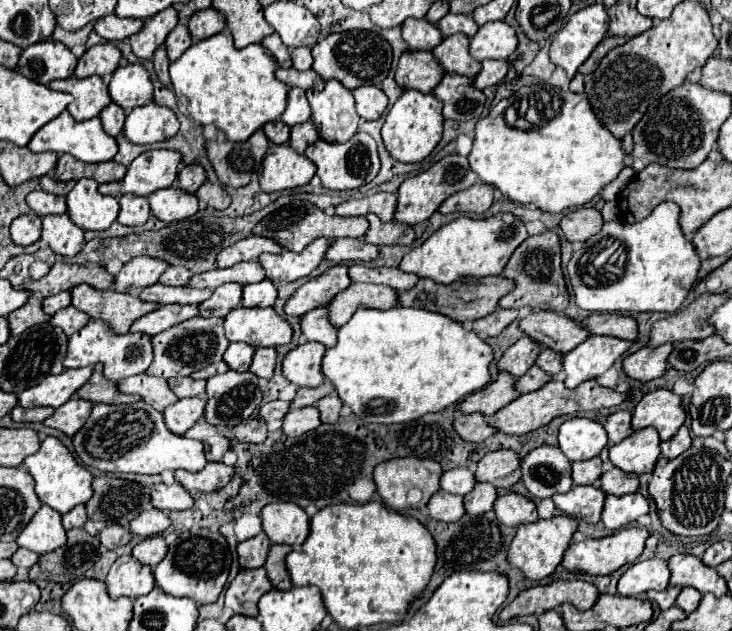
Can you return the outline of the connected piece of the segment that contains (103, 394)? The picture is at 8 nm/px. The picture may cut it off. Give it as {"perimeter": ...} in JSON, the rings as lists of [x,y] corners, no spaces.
{"perimeter":[[[100,364],[94,366],[94,372],[92,372],[90,380],[80,390],[76,390],[76,396],[84,398],[84,400],[90,400],[90,402],[102,402],[102,404],[132,404],[132,402],[142,400],[140,396],[118,394],[116,384],[104,380]]]}

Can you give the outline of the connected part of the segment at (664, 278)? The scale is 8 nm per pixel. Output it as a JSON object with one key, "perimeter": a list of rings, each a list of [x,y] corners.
{"perimeter":[[[662,202],[648,218],[640,222],[606,222],[602,230],[584,244],[574,244],[574,252],[566,270],[576,306],[588,312],[676,312],[696,282],[700,268],[700,258],[692,242],[686,240],[680,230],[678,212],[680,208],[676,204]]]}

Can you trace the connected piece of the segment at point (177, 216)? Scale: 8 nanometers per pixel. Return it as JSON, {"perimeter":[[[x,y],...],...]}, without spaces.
{"perimeter":[[[162,188],[150,196],[152,214],[162,222],[178,222],[190,218],[198,212],[198,198],[196,194],[184,192],[180,188]]]}

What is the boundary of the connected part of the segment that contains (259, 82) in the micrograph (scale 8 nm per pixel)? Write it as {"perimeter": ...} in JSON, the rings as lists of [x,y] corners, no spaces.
{"perimeter":[[[220,32],[220,34],[216,34],[216,36],[208,38],[208,40],[200,40],[200,42],[196,42],[196,44],[192,44],[192,46],[190,46],[178,60],[174,60],[174,62],[170,64],[170,78],[172,78],[172,84],[174,84],[174,92],[176,92],[176,96],[186,100],[186,108],[188,108],[188,114],[190,114],[192,120],[202,122],[204,126],[206,126],[206,124],[214,124],[214,126],[220,128],[220,130],[228,136],[228,140],[232,140],[232,142],[246,142],[256,130],[260,130],[266,122],[278,120],[278,118],[284,114],[284,110],[286,110],[286,98],[288,98],[288,90],[290,90],[290,88],[288,88],[284,82],[276,80],[276,76],[274,76],[276,68],[278,68],[276,60],[274,60],[270,54],[266,54],[266,50],[264,50],[260,44],[250,44],[248,48],[238,50],[238,48],[234,48],[232,34],[230,34],[230,32]]]}

